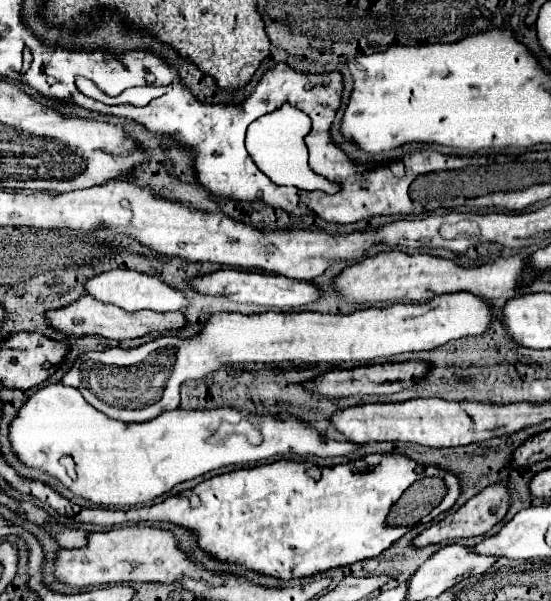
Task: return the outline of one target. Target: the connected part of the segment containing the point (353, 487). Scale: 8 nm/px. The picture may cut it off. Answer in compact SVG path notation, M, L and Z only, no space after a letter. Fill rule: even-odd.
M373 453L367 457L361 457L357 461L345 461L333 467L325 467L317 473L317 477L309 475L309 469L313 469L315 463L309 461L273 461L267 465L251 467L251 469L237 469L231 473L217 475L213 479L207 479L209 483L199 483L195 489L173 495L161 503L155 503L151 507L141 507L141 509L127 509L127 511L117 511L117 509L87 509L79 507L71 501L67 501L67 513L69 517L81 521L81 523L97 523L97 525L119 525L127 521L157 521L159 517L169 523L179 523L183 527L189 527L193 533L199 537L199 545L211 553L215 559L223 563L239 563L249 569L255 569L265 575L281 577L281 579L301 579L315 575L319 571L327 571L333 567L341 565L351 565L363 559L373 559L381 555L385 549L389 549L397 539L401 539L409 527L389 527L387 525L387 515L391 507L399 501L401 493L415 481L423 477L441 477L445 479L447 485L459 485L461 495L461 481L457 475L435 467L435 465L421 465L415 463L413 459L397 453ZM375 465L377 469L373 473L363 473L355 475L351 473L351 467L367 467ZM197 495L201 499L201 507L193 509L189 505L189 497Z

